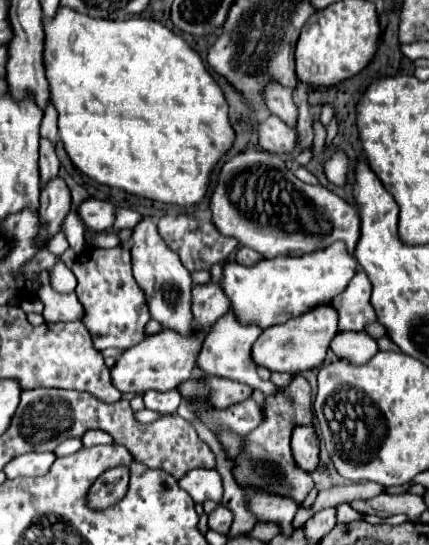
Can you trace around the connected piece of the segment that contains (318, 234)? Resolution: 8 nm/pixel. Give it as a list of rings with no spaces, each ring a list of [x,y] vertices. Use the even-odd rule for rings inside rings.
[[[246,150],[220,168],[210,210],[212,222],[224,236],[232,236],[242,246],[258,250],[264,258],[278,254],[300,256],[326,248],[336,240],[344,240],[348,250],[354,252],[360,238],[356,208],[320,184],[304,184],[286,168],[280,156],[264,150]]]

